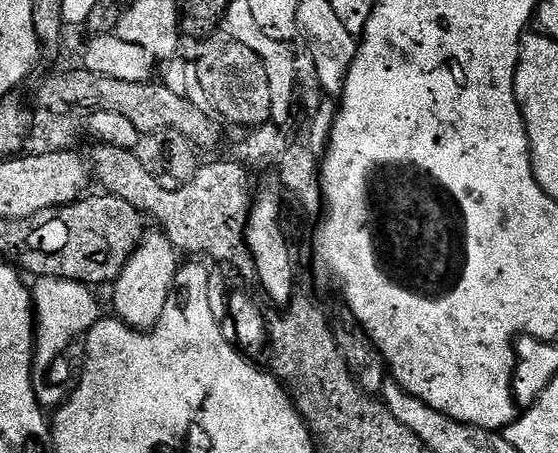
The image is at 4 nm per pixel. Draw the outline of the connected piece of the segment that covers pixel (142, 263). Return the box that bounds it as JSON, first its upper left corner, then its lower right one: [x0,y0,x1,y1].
[113,231,180,330]

